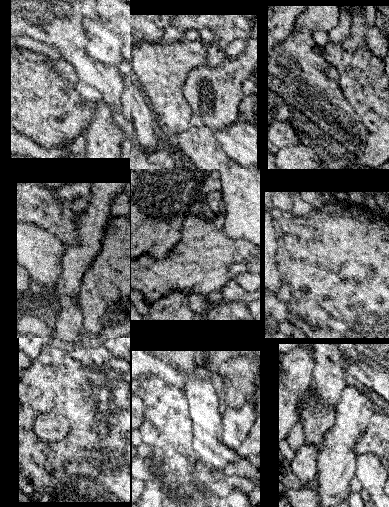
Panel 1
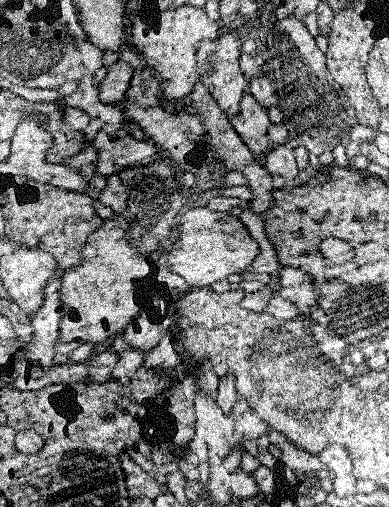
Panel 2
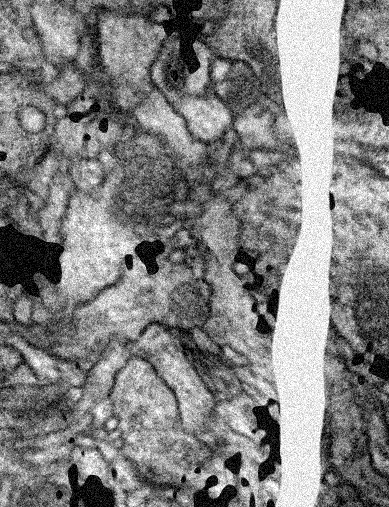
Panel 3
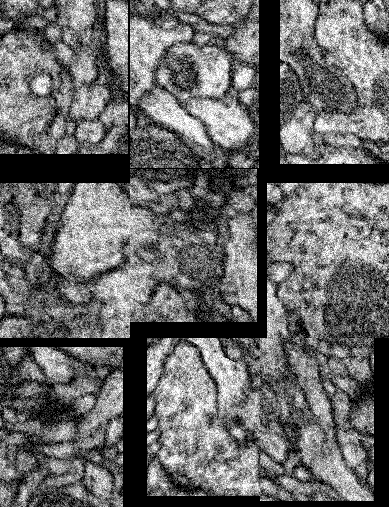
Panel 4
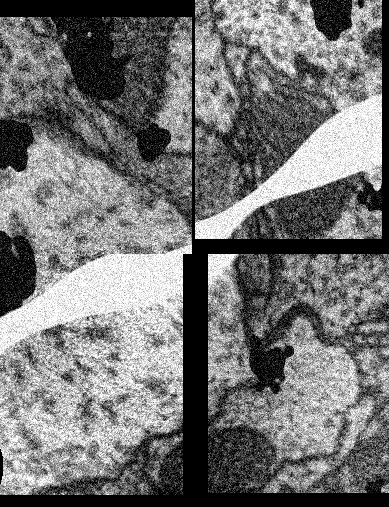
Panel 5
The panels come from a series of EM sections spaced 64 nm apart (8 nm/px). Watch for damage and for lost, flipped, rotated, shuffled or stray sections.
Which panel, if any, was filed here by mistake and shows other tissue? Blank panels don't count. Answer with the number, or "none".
5

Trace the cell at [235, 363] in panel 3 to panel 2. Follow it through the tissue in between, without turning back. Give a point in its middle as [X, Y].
[255, 301]

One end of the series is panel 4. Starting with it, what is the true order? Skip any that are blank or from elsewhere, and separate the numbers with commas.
4, 3, 1, 2

